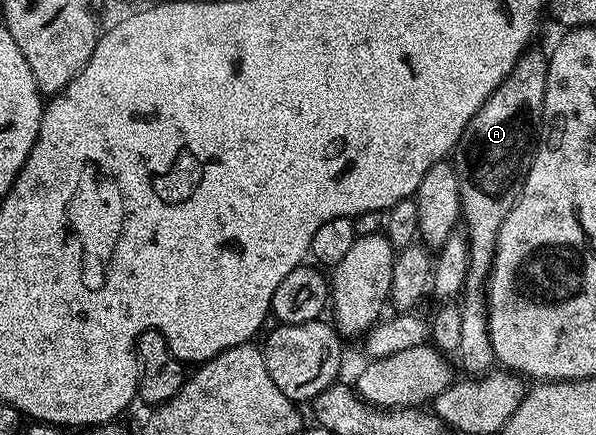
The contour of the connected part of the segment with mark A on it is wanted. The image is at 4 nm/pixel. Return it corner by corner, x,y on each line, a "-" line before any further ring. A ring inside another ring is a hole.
537,47
530,48
517,60
517,66
511,75
485,100
479,111
467,123
461,140
451,157
451,163
457,168
459,191
461,192
461,215
463,229
469,239
469,274
465,277
463,298
465,305
460,306
463,315
461,339
455,354
455,361
461,364
462,374
484,375
494,368
495,358
491,339
489,338
489,307
487,304
487,278
493,264
493,255
497,251
499,227
503,227
503,219
515,207
519,195
523,191
523,183
527,179
527,171
531,171
533,154
537,148
537,135
541,127
543,99
547,91
547,67
549,58

